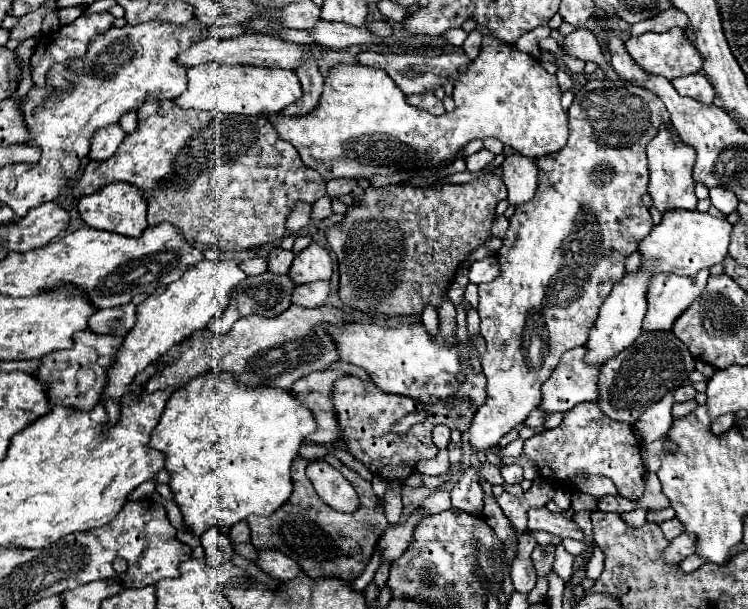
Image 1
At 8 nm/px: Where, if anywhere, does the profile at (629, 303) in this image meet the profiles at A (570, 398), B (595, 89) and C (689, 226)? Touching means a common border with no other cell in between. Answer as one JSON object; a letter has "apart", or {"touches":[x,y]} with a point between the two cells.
{"A":{"touches":[586,363]},"B":{"touches":[599,308]},"C":{"touches":[650,267]}}

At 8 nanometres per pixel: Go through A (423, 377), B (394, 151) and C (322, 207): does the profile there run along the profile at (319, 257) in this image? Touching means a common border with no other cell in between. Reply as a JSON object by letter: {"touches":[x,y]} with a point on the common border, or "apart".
{"A":"apart","B":"apart","C":"apart"}

